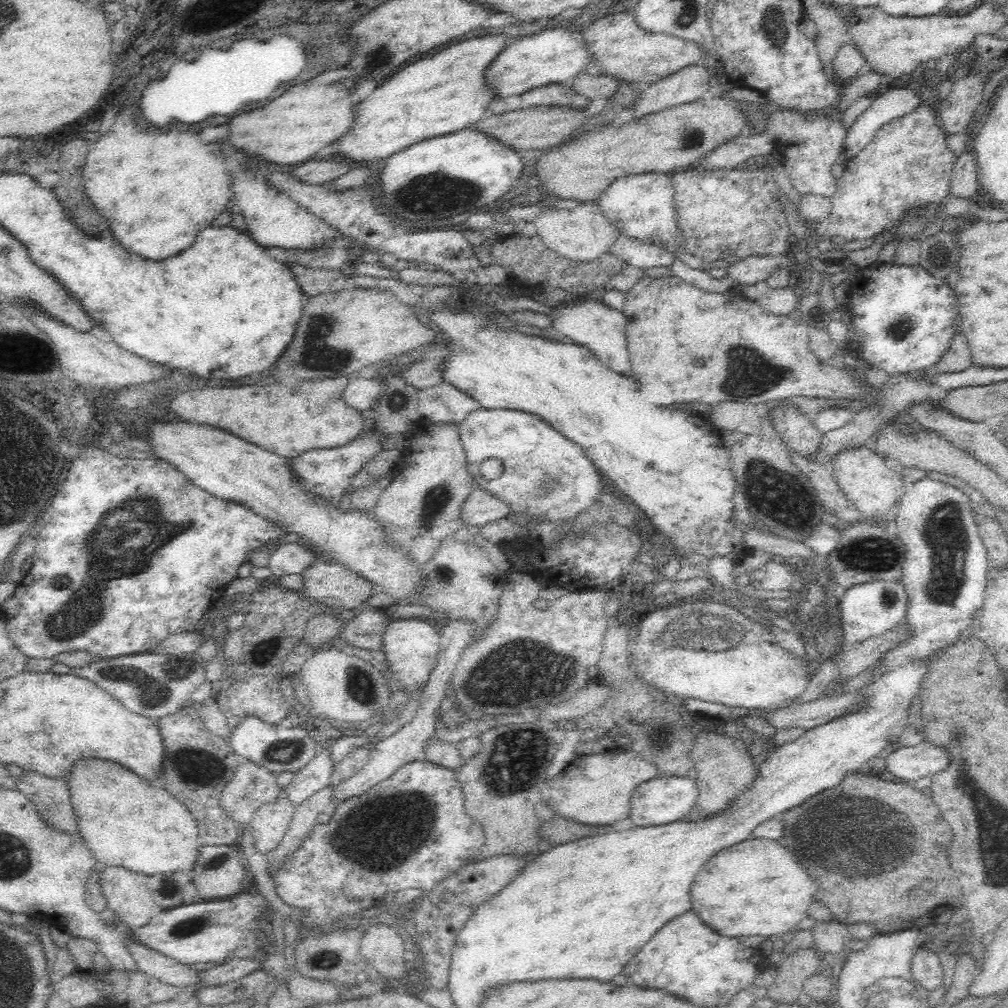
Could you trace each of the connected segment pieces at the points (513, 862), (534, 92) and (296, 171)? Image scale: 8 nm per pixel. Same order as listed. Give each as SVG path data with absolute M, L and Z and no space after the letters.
M512 854L492 855L478 862L473 861L438 882L417 900L413 919L414 930L418 933L416 938L421 948L418 964L422 975L429 978L428 982L432 988L446 989L452 947L457 932L460 932L478 906L494 898L499 890L518 876L524 866L526 860L522 859L522 856Z
M568 83L568 86L560 84L550 84L550 86L540 86L528 90L524 96L521 95L521 104L519 108L528 108L528 106L542 106L542 104L554 104L554 106L564 106L572 108L586 108L588 100L585 96L574 94L575 90Z
M310 160L296 168L292 168L292 175L308 184L322 185L324 182L335 180L352 169L352 164L326 162L326 160Z

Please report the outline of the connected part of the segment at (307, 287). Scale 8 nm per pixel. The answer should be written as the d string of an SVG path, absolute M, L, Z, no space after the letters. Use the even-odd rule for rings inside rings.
M294 263L290 265L290 269L306 297L326 292L338 292L346 288L347 276L340 268L328 270Z

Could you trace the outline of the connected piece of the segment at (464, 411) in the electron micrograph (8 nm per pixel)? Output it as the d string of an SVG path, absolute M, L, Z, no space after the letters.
M440 381L436 386L422 388L418 390L418 406L421 419L430 423L460 423L467 418L473 410L478 410L481 406L477 400L468 396L465 392L454 388L447 382Z

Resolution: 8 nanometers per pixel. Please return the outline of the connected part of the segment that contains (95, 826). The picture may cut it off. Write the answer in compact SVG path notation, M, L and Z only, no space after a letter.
M96 758L76 762L65 778L70 787L70 802L74 807L78 832L98 864L106 867L124 867L142 876L192 869L200 846L196 819L186 805L178 802L155 782L134 774L116 762Z

